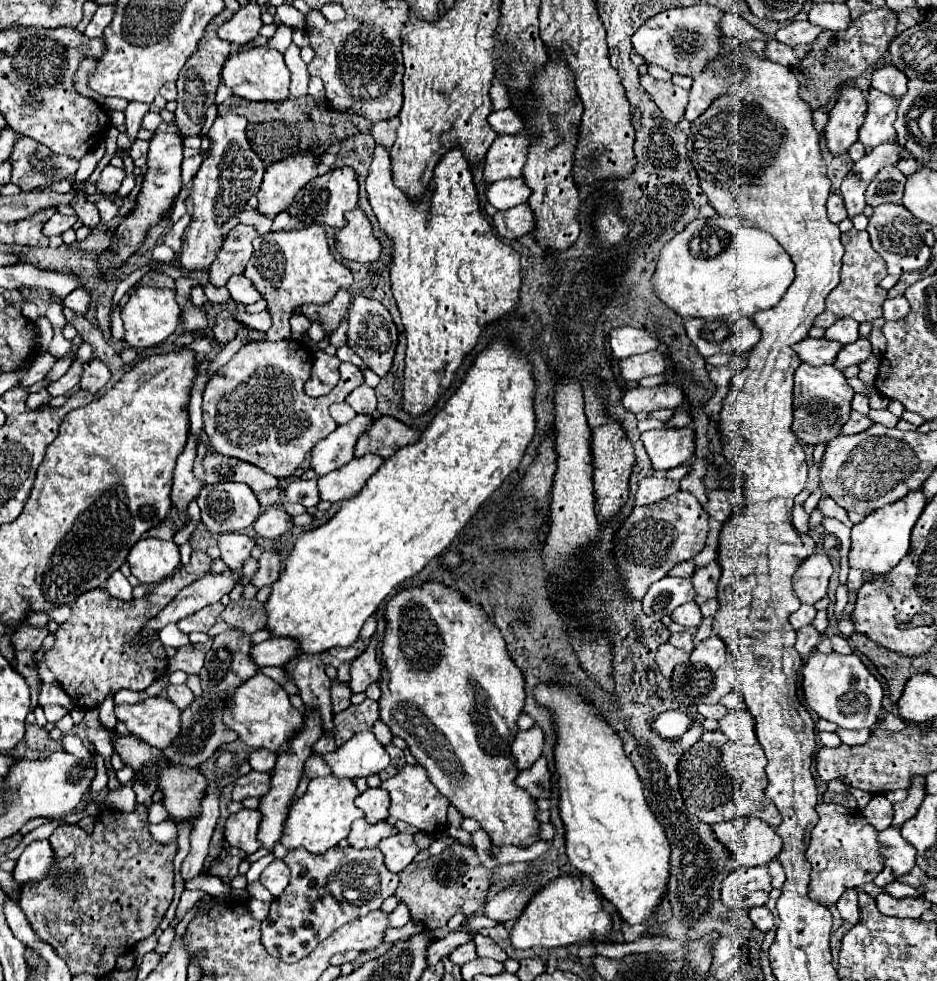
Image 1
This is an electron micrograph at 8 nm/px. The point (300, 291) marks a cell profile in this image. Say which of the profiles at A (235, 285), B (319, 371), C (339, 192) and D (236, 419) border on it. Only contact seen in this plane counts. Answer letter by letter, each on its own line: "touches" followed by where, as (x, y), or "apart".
A: touches (254, 285)
B: apart
C: touches (314, 223)
D: touches (277, 340)

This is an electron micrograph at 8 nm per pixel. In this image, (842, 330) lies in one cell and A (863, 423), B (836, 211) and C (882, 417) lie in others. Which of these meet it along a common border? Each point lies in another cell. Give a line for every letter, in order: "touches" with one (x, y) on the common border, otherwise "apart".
A: apart
B: apart
C: apart

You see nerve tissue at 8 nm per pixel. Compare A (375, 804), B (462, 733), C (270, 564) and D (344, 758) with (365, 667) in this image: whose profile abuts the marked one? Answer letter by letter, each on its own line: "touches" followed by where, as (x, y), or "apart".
A: apart
B: touches (380, 669)
C: apart
D: apart

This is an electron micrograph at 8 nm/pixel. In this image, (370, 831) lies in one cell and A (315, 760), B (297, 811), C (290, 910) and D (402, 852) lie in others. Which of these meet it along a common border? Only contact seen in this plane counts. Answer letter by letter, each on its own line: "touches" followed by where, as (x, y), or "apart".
A: apart
B: touches (352, 825)
C: touches (362, 848)
D: touches (387, 837)

